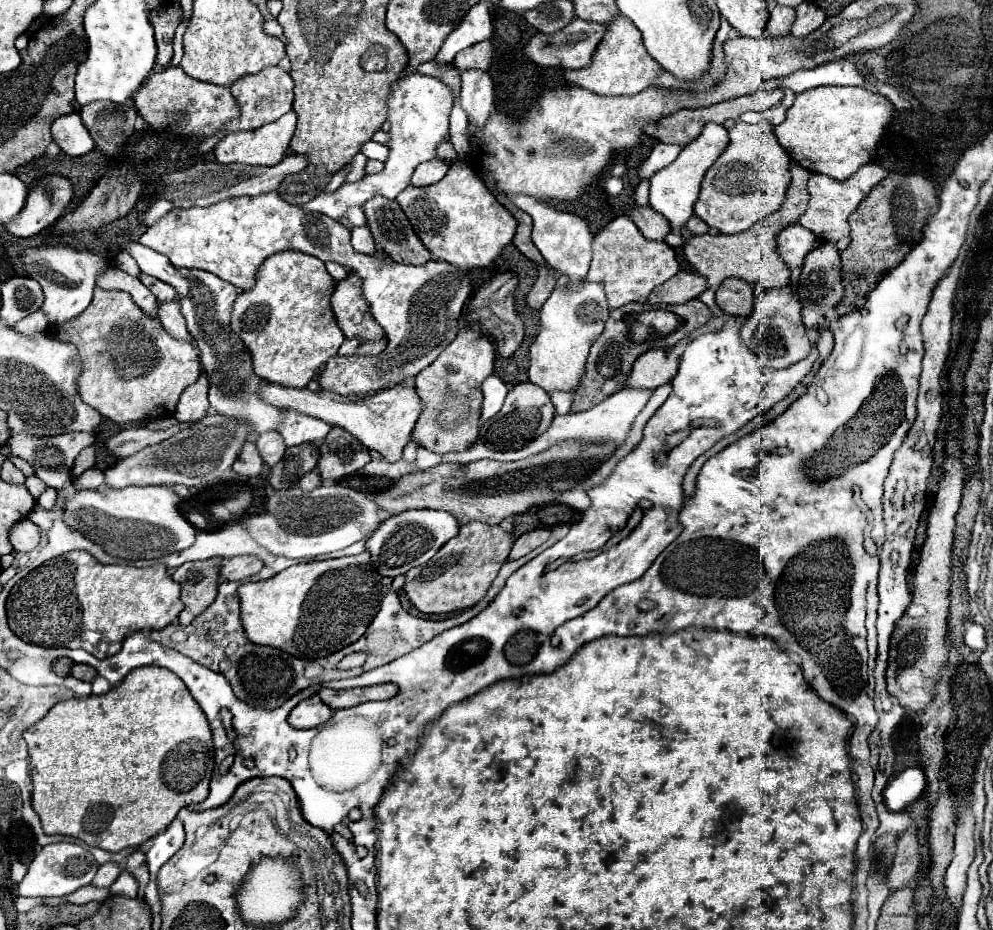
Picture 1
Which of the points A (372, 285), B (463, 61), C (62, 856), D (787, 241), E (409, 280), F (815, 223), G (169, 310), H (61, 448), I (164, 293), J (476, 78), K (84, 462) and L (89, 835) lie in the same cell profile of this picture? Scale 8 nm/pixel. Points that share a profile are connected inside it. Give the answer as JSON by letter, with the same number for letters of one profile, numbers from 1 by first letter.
{"A":1,"B":2,"C":3,"D":4,"E":1,"F":5,"G":6,"H":7,"I":8,"J":9,"K":10,"L":11}

